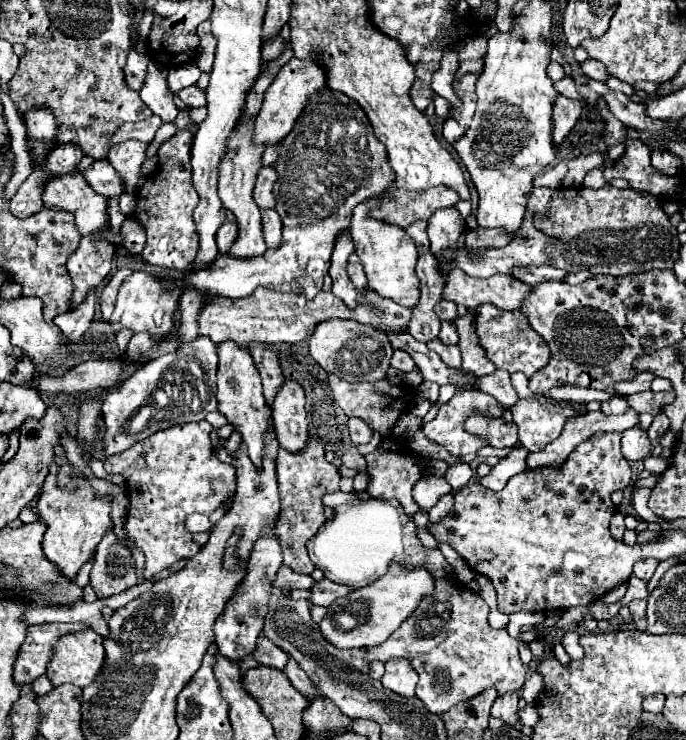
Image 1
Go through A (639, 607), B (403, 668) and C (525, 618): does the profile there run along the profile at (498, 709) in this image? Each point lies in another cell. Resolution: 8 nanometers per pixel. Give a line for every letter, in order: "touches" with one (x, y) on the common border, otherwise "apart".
A: apart
B: apart
C: apart

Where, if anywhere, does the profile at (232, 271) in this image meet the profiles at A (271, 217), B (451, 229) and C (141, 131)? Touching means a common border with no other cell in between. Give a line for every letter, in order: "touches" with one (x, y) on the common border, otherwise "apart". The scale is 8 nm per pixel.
A: touches (281, 230)
B: touches (437, 210)
C: apart

